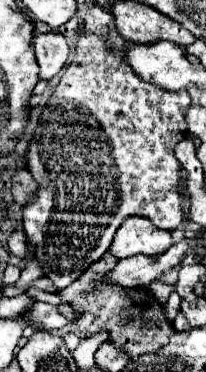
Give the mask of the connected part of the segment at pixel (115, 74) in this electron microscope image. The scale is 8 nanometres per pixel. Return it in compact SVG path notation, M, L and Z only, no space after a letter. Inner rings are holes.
M82 35L76 47L76 55L72 59L72 63L66 67L64 75L60 77L60 83L56 87L56 91L52 93L52 97L48 99L42 115L40 115L40 125L36 129L36 135L30 143L30 151L26 153L26 165L30 169L30 173L34 175L34 179L38 181L38 195L24 205L24 233L26 233L26 243L34 247L34 257L40 263L42 271L54 281L54 285L58 289L68 287L74 279L78 279L82 275L82 271L98 261L102 257L102 253L108 251L112 237L116 233L116 229L120 227L120 223L130 217L130 215L142 215L148 217L158 229L164 231L174 231L186 217L184 211L184 169L182 163L176 159L174 147L184 139L184 135L188 135L188 127L186 127L186 119L184 113L190 107L190 95L188 91L162 91L160 87L154 87L152 83L142 83L142 79L138 79L134 75L134 71L130 69L130 65L124 63L122 57L114 57L108 51L108 45L98 37L98 35Z

